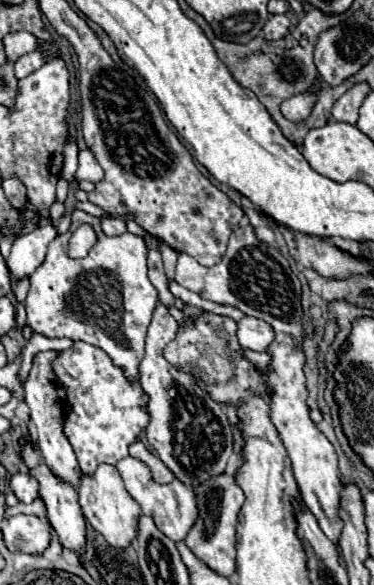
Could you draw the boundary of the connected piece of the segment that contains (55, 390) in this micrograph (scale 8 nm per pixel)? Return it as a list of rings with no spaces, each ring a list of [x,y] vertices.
[[[45,351],[39,353],[33,359],[33,369],[29,373],[27,383],[23,385],[23,397],[27,407],[31,409],[31,423],[37,431],[37,439],[39,439],[39,451],[43,455],[45,465],[51,469],[51,473],[55,473],[55,477],[59,477],[61,481],[67,481],[71,487],[79,487],[79,477],[81,477],[81,469],[77,465],[77,457],[69,445],[69,441],[63,435],[63,417],[65,417],[65,391],[61,387],[61,383],[57,381],[51,363],[55,359],[55,351]]]

